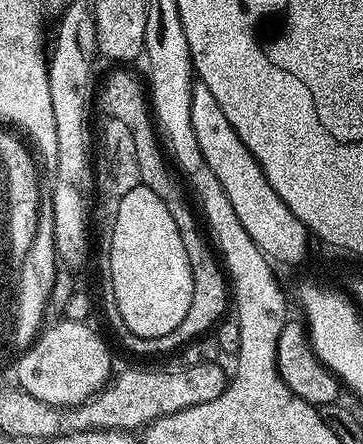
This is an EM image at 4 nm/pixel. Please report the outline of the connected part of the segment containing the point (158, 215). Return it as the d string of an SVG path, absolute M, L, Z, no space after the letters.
M146 185L131 192L120 208L116 224L115 245L111 248L113 295L124 320L124 326L141 338L161 338L181 325L181 320L193 302L193 274L186 257L185 245L178 233L177 224L165 202Z

